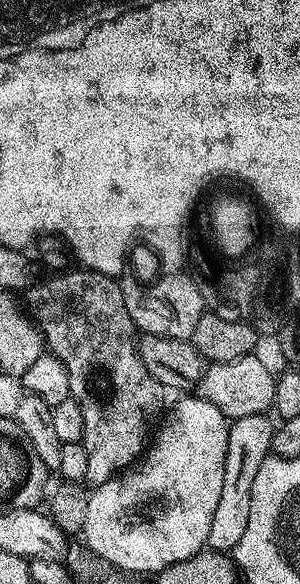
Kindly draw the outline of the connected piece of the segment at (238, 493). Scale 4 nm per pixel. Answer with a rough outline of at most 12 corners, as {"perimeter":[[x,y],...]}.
{"perimeter":[[273,417],[228,425],[222,494],[207,547],[231,553],[250,518]]}

